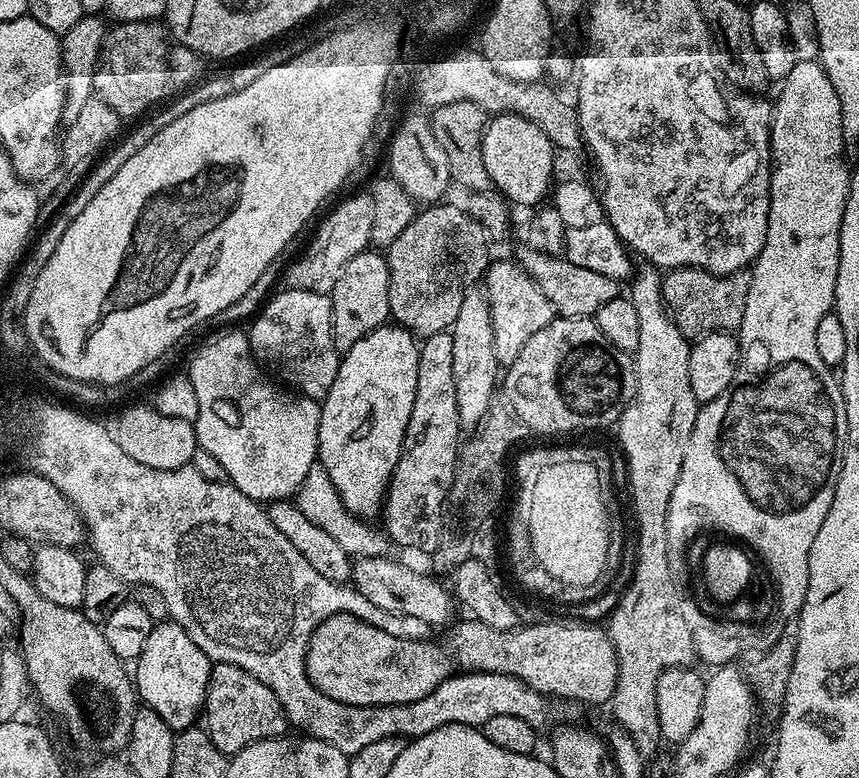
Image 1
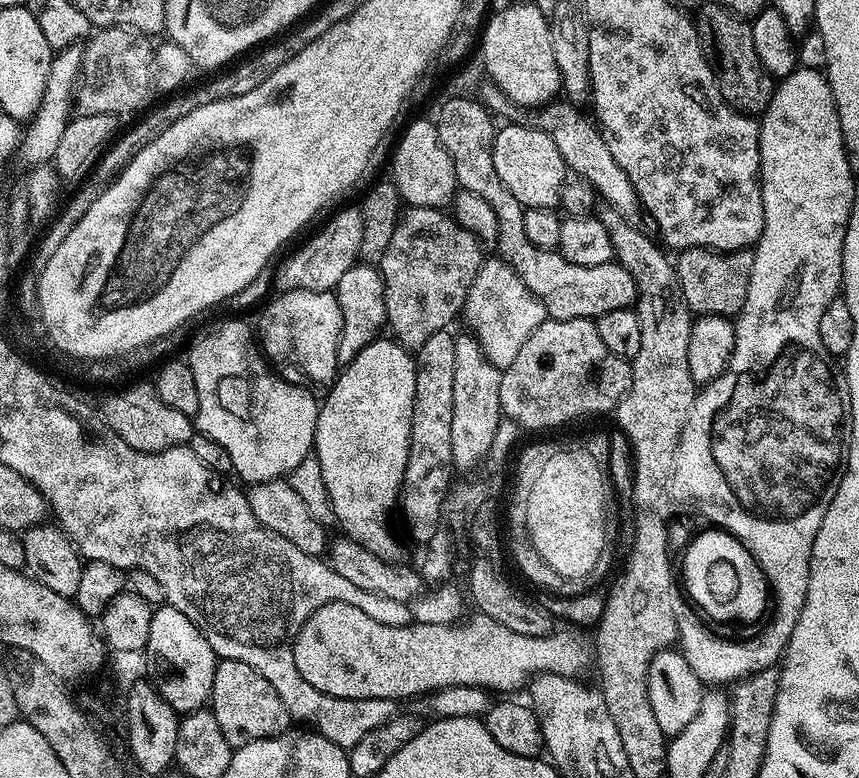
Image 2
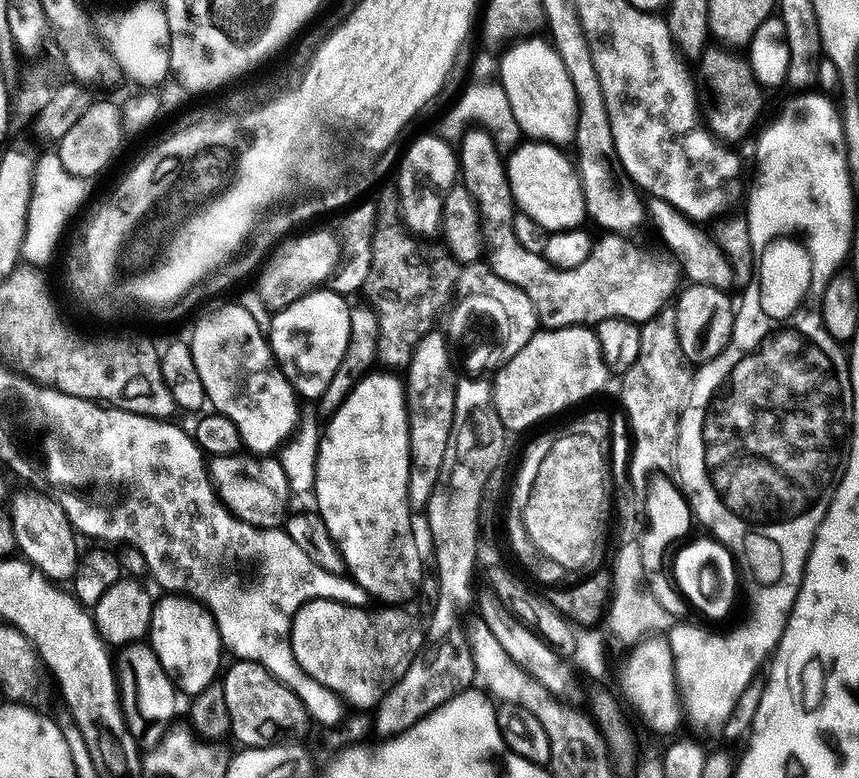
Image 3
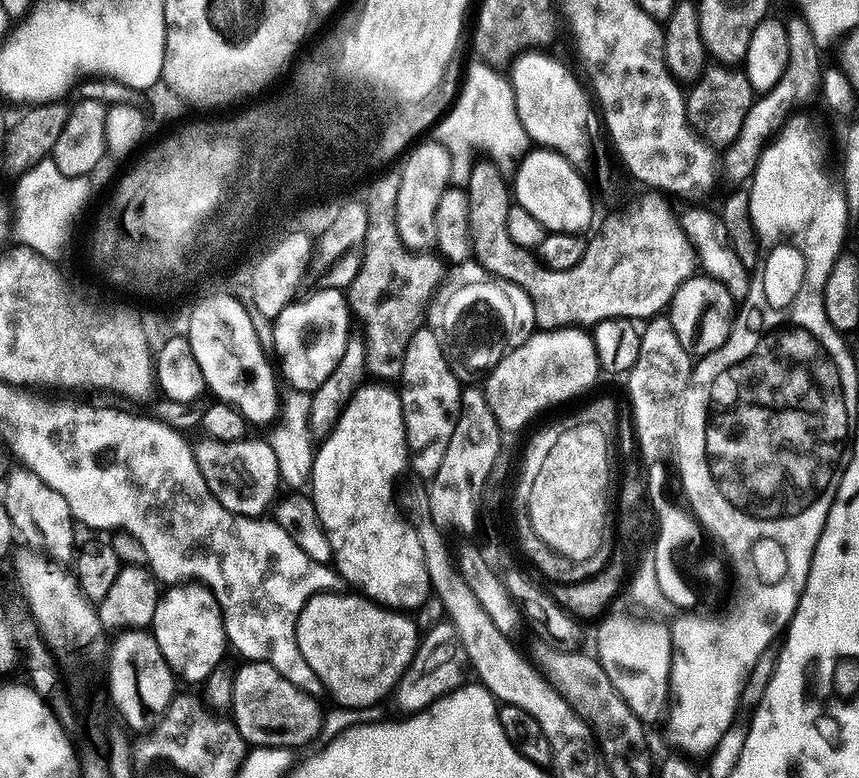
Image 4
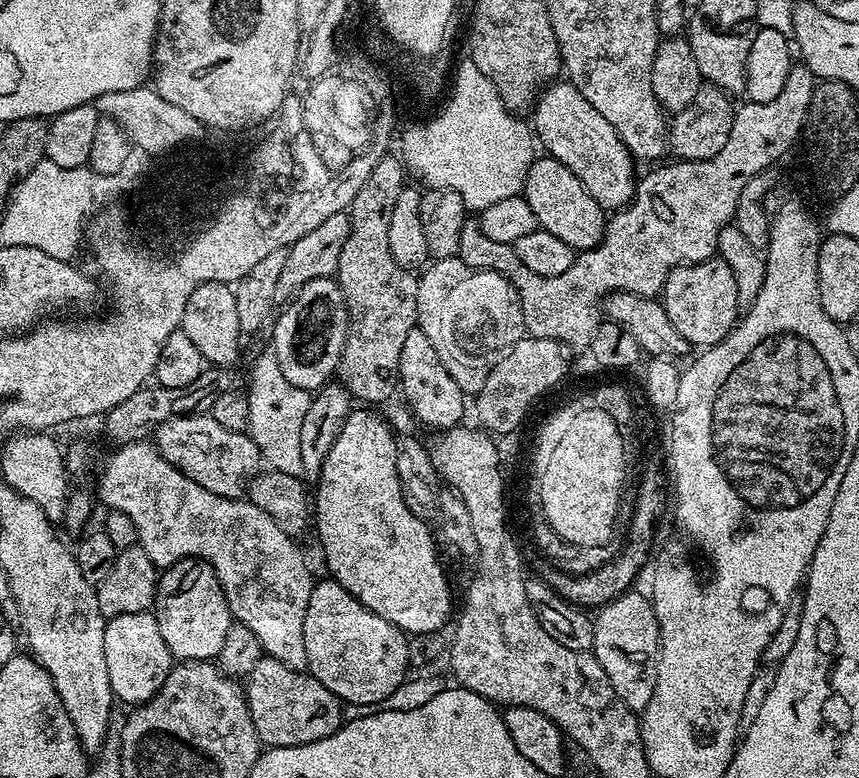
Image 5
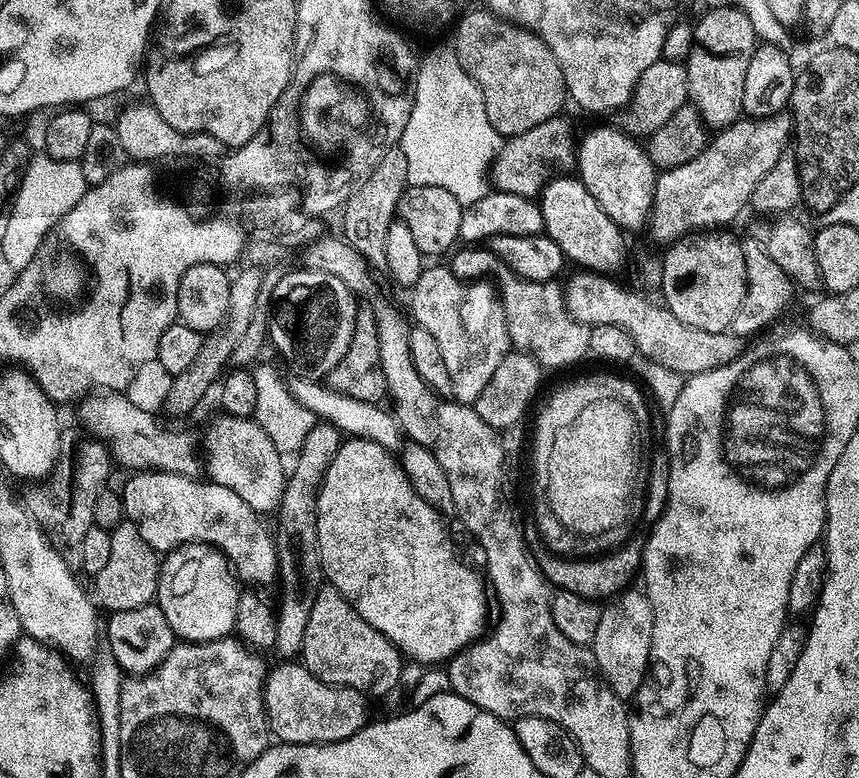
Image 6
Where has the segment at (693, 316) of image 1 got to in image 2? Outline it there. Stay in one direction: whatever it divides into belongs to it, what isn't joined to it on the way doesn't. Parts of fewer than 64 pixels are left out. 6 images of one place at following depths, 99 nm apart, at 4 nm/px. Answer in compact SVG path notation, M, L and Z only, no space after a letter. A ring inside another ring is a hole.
M685 248L675 257L676 277L685 302L693 313L735 318L740 315L750 290L755 251L743 248L737 252L718 252L711 248Z

